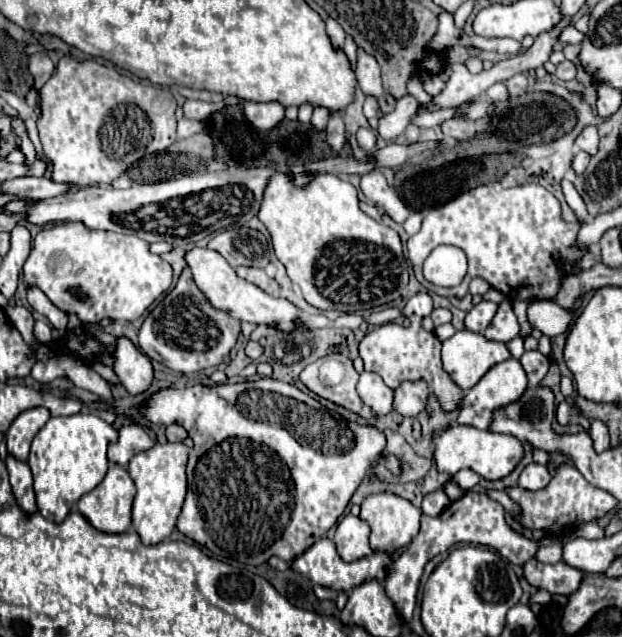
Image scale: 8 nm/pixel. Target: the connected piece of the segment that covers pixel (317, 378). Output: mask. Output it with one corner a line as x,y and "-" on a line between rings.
331,353
315,363
307,365
299,379
319,397
329,399
337,405
347,407
349,411
361,415
363,419
371,419
373,411
361,401
355,391
359,373
353,367
353,361
341,353

